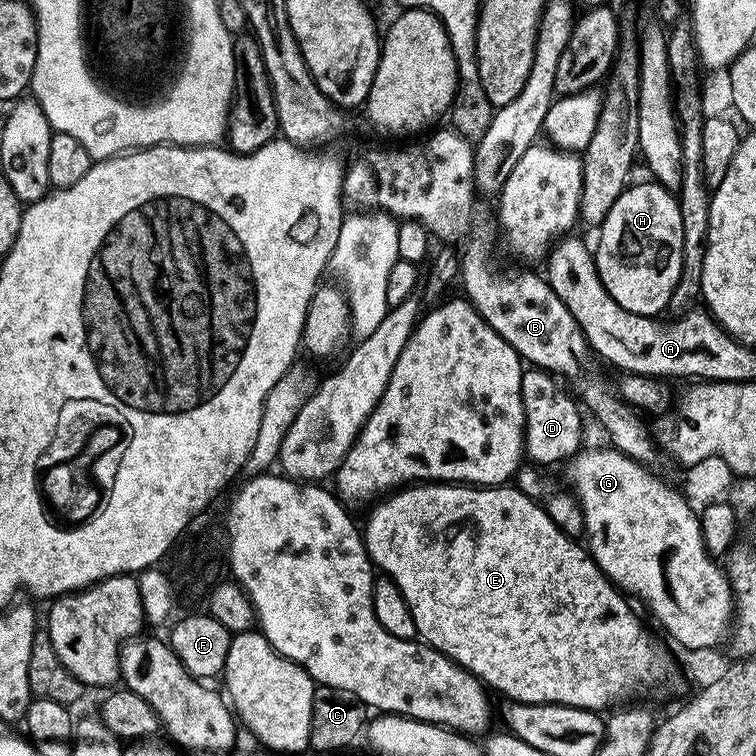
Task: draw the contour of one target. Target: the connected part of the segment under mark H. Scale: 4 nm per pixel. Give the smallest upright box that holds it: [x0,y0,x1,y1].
[594,183,682,317]

